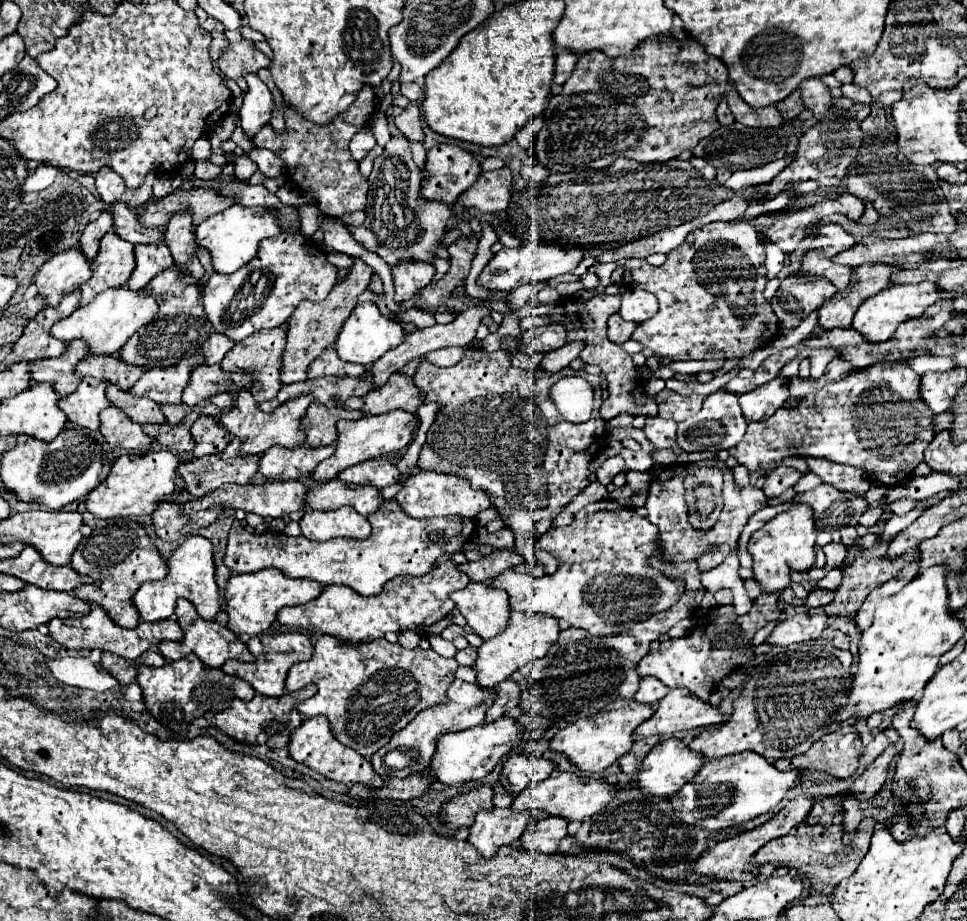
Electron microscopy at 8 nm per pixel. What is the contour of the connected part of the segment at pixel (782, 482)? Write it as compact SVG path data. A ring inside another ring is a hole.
M779 465L777 469L773 469L769 475L767 475L767 481L765 481L765 495L771 499L771 497L779 497L785 489L793 487L797 481L801 479L801 471L797 469L791 469L791 467L785 467L785 465Z

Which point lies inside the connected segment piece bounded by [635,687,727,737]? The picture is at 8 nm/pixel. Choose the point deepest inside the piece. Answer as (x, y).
(679, 709)

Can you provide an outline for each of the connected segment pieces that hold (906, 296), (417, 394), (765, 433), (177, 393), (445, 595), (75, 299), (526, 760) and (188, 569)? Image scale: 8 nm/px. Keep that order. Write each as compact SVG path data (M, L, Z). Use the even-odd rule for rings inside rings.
M923 281L917 285L891 285L889 289L883 289L881 293L875 293L869 297L861 309L857 309L853 317L853 329L863 333L869 341L887 341L893 337L899 323L923 315L925 307L935 303L939 299L939 289L931 281Z
M393 373L393 377L389 377L389 381L385 385L381 385L379 389L363 395L363 397L351 397L345 407L349 409L361 409L363 413L387 413L387 411L393 411L393 409L405 409L405 411L411 411L415 413L419 405L423 405L425 401L425 391L421 391L415 383L413 383L413 377L405 375L405 373Z
M885 361L871 365L865 371L853 373L839 383L829 383L821 391L807 395L799 407L783 409L787 415L751 421L745 437L729 449L729 455L749 471L759 467L773 469L789 455L825 457L863 469L881 485L899 485L907 481L913 469L923 461L923 451L935 437L935 415L921 399L919 379L915 371L901 363ZM853 409L859 409L859 413L853 413Z
M197 351L195 355L185 357L177 365L171 365L167 369L149 369L137 381L137 385L131 387L131 391L141 397L145 395L159 405L179 403L183 389L189 385L191 371L201 363L205 363L205 355L201 351Z
M447 559L439 563L433 571L429 571L427 575L395 577L383 587L381 593L371 597L363 597L345 585L329 585L311 603L297 605L297 607L283 607L277 615L277 621L287 627L321 631L321 633L339 637L341 641L347 641L347 643L365 643L365 641L383 637L387 631L403 633L419 625L427 627L427 625L433 625L435 621L441 621L455 609L455 603L451 601L449 593L467 587L469 581L471 579L465 577L463 571L459 571L457 563Z
M75 289L73 293L65 295L57 307L45 307L41 309L33 321L25 327L23 335L19 341L13 345L13 351L9 353L7 361L17 363L17 361L37 361L45 357L59 357L65 353L67 343L61 339L55 339L51 335L51 327L69 317L81 301L81 289Z
M523 753L511 755L503 765L503 777L507 777L507 791L517 795L531 783L543 781L553 775L557 765L549 759L531 759Z
M189 535L187 541L183 545L179 545L173 551L173 555L167 559L167 565L169 565L167 577L143 583L133 597L133 603L135 603L141 619L143 621L169 619L175 611L175 601L179 597L189 599L197 607L197 613L203 619L215 619L215 615L221 609L221 601L219 601L219 587L215 583L213 543L201 535Z

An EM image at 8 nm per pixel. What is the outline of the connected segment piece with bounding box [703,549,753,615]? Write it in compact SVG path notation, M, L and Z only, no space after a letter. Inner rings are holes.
M737 549L729 559L725 559L719 567L709 569L703 573L703 587L707 591L717 591L717 589L731 589L733 591L733 605L737 607L735 613L743 615L751 609L751 599L745 589L745 579L739 577L740 561L737 559Z

